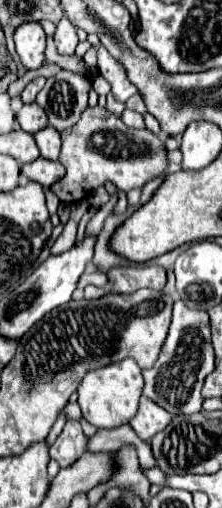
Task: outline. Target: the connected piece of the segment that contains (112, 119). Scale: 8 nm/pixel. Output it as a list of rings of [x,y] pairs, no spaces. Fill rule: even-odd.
[[[95,106],[87,108],[79,122],[61,132],[61,154],[59,162],[65,166],[63,180],[55,182],[51,190],[65,202],[77,202],[89,196],[95,188],[103,186],[105,182],[113,182],[119,190],[133,190],[145,186],[151,178],[159,176],[167,168],[165,150],[155,134],[149,130],[131,130],[127,128],[117,116],[109,114],[105,108]]]

